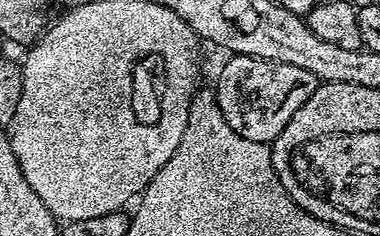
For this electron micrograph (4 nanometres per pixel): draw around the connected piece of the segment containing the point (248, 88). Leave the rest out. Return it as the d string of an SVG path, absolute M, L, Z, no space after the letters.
M232 55L220 67L214 94L226 125L246 137L246 141L271 144L286 129L290 117L310 101L316 91L318 80L299 65L286 65L278 61L266 61L249 55Z

